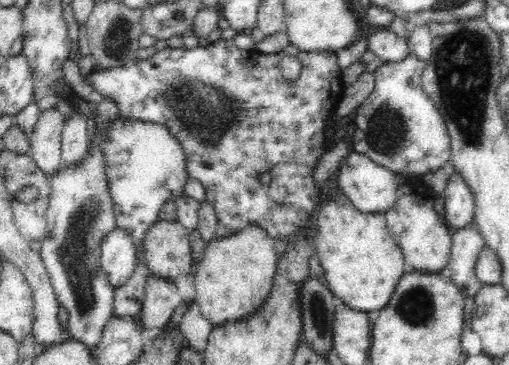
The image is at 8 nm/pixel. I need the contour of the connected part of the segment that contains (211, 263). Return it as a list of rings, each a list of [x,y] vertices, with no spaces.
[[[248,226],[244,231],[210,241],[200,264],[194,267],[196,296],[191,302],[198,305],[202,317],[213,327],[246,320],[267,301],[279,262],[274,242],[266,231],[256,226]]]

